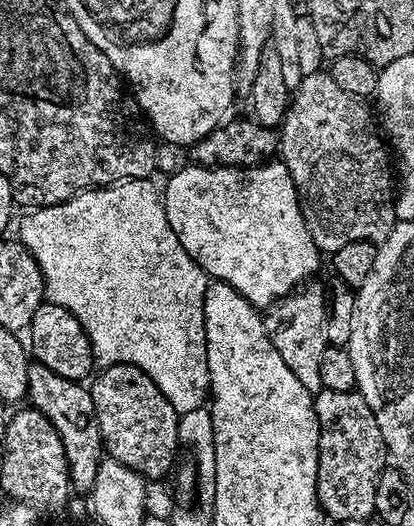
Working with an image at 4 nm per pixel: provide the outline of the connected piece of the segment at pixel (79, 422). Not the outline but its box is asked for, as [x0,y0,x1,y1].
[27,361,103,492]

